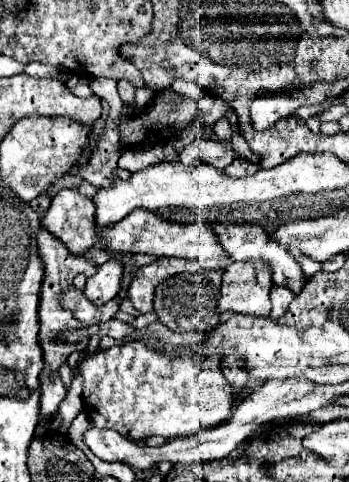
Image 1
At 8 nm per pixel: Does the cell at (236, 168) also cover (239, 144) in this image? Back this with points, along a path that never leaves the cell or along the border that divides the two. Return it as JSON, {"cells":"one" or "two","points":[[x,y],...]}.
{"cells":"two","points":[[238,156],[243,157],[246,160],[250,160],[251,162],[254,162],[259,168]]}

